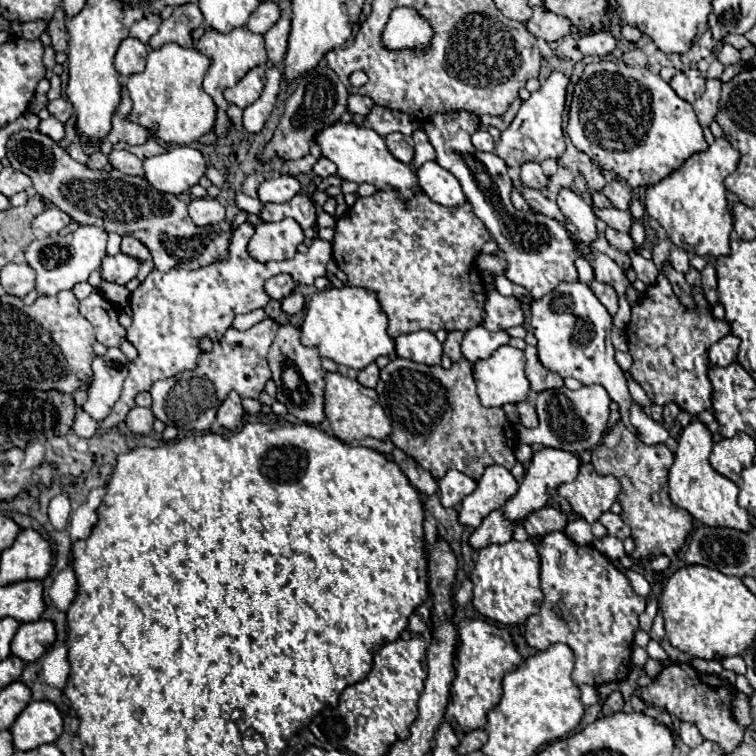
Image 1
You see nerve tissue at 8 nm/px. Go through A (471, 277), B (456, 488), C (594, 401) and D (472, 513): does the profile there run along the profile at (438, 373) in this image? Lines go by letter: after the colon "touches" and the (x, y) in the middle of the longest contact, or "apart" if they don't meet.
A: apart
B: touches (458, 471)
C: touches (514, 436)
D: touches (493, 465)

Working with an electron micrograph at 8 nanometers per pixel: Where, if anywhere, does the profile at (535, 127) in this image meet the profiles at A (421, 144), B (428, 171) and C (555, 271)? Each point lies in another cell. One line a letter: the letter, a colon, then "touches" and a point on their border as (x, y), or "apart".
A: apart
B: apart
C: touches (501, 158)

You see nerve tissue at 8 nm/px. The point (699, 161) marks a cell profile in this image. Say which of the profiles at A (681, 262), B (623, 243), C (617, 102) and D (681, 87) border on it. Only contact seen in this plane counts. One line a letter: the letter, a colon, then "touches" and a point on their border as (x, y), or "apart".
A: touches (682, 249)
B: apart
C: touches (678, 168)
D: apart

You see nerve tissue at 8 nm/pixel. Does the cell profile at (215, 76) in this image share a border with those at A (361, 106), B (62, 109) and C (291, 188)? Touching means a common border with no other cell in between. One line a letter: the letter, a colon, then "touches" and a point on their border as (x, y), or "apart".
A: apart
B: apart
C: apart

